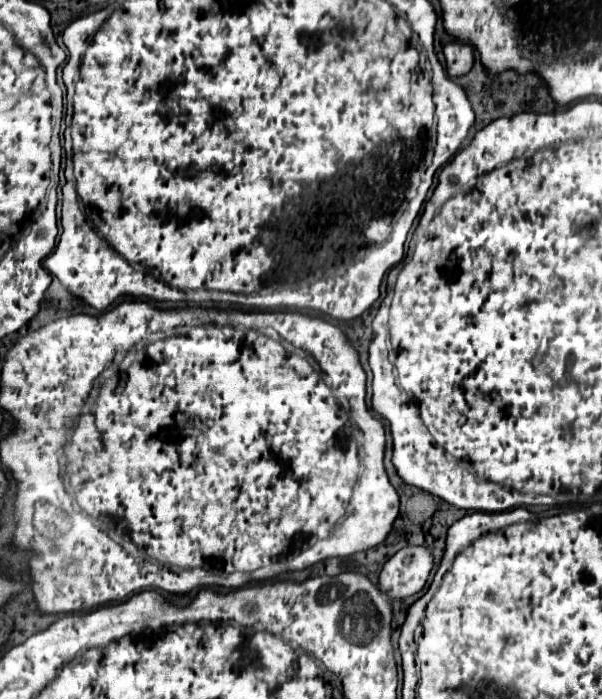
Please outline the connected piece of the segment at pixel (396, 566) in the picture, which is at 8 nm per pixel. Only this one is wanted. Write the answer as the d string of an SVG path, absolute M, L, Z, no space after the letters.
M407 546L385 562L377 580L379 590L387 594L389 600L409 598L423 590L431 568L433 556L427 548Z

